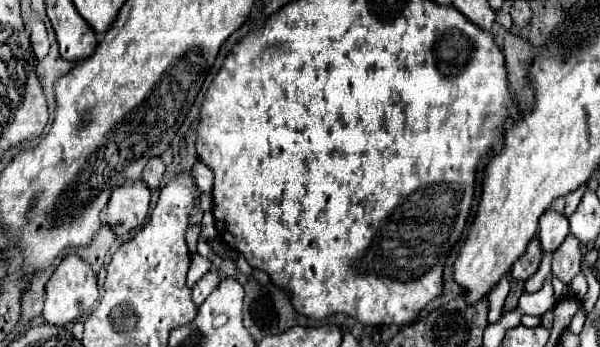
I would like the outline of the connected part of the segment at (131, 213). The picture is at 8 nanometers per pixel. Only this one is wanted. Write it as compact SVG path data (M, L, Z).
M143 180L127 182L127 186L119 186L115 188L115 194L111 194L105 218L119 236L139 230L147 222L149 200L151 192Z

